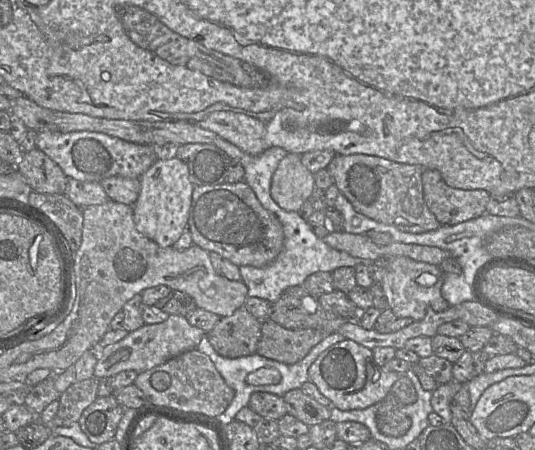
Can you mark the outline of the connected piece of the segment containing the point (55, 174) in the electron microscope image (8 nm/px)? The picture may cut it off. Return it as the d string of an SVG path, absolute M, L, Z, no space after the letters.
M39 149L24 152L16 165L33 191L42 194L64 194L68 177L50 157Z

